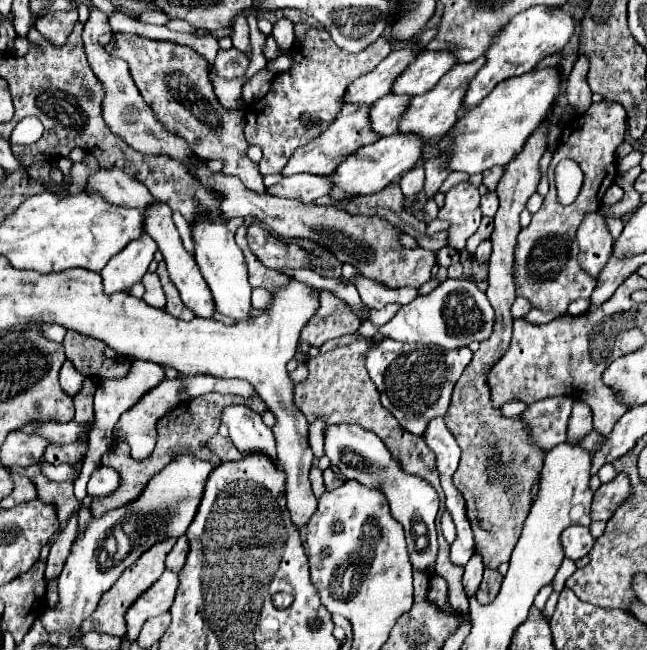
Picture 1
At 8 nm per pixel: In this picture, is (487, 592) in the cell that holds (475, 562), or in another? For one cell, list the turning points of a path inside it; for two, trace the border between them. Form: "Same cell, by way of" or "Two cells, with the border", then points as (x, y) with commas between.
Two cells, with the border (476, 597), (476, 593), (478, 592), (480, 583), (483, 579), (483, 572), (485, 568)

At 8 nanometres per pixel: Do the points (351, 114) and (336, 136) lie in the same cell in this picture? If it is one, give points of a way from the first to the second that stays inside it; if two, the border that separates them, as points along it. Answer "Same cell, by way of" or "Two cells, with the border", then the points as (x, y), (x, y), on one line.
Same cell, by way of (340, 125)

